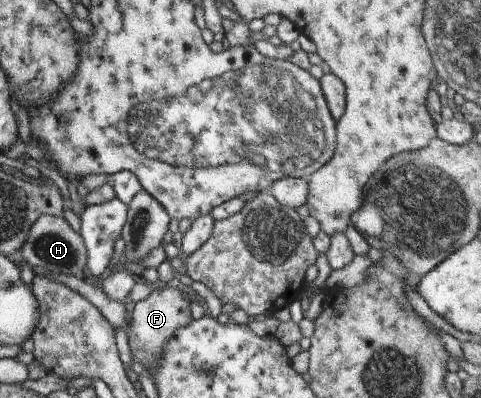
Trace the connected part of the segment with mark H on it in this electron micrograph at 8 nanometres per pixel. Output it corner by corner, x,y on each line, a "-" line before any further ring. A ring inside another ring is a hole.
41,215
34,220
28,235
17,253
33,269
39,269
43,273
54,273
55,275
67,275
85,279
83,268
86,266
86,248
81,235
73,231
63,217
53,215

